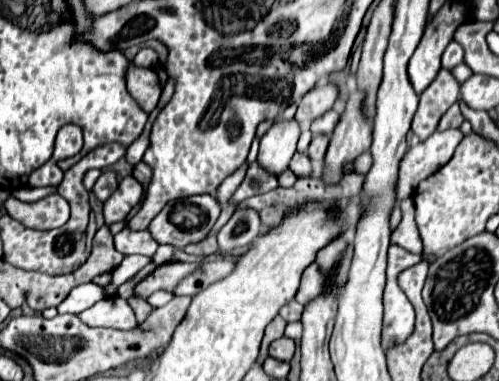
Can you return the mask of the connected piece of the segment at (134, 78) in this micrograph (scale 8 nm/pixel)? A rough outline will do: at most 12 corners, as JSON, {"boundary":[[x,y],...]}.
{"boundary":[[129,63],[125,81],[143,111],[153,113],[161,85],[153,69]]}

